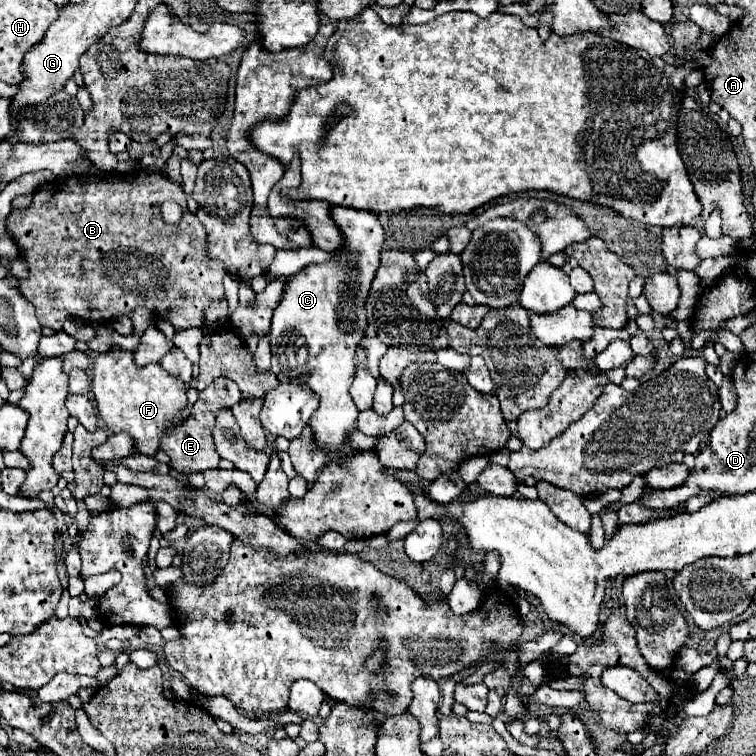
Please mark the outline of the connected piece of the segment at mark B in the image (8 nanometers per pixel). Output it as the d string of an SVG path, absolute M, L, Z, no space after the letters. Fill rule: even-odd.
M137 169L127 175L105 173L55 179L35 193L27 209L11 211L7 231L15 237L15 245L31 269L31 275L19 281L19 291L35 305L39 323L53 331L63 331L67 319L103 323L117 315L129 315L135 307L147 307L155 317L171 321L177 331L203 327L203 309L223 297L225 265L207 257L207 233L203 225L187 211L183 189L161 173ZM167 199L183 207L183 221L179 225L161 221L159 207Z

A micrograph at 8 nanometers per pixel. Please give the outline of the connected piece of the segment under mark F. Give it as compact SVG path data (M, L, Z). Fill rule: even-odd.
M115 345L93 359L91 389L105 427L113 433L129 433L135 439L137 451L143 455L157 453L165 429L181 421L179 411L187 403L185 385L179 377L171 377L159 363L139 367L133 361L133 351L125 351Z

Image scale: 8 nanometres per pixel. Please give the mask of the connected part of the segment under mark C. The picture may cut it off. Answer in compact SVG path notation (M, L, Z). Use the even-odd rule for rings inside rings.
M331 207L331 217L333 217L337 229L341 231L343 245L331 253L333 257L329 261L311 263L311 265L303 267L299 273L287 277L285 287L283 287L283 297L281 297L277 309L273 311L269 341L271 341L271 353L273 353L271 371L281 381L303 381L309 389L313 389L321 397L321 405L309 421L313 427L317 445L327 447L329 451L341 453L345 439L355 429L357 415L359 415L359 411L349 395L349 387L351 387L353 375L355 375L355 349L367 329L367 323L369 323L367 313L365 313L365 303L367 303L371 281L373 281L375 271L379 267L379 253L383 249L385 231L383 231L379 219L367 211Z

